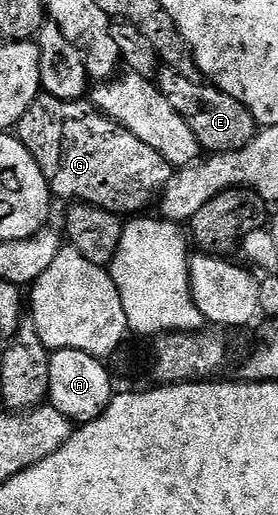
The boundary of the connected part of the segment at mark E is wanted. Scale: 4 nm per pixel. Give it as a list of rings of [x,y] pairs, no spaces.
[[[165,70],[160,73],[159,87],[167,102],[171,102],[171,106],[175,106],[179,114],[183,114],[187,126],[195,130],[195,136],[199,138],[202,149],[210,153],[238,152],[240,148],[248,148],[259,131],[259,125],[247,110],[247,106],[235,102],[235,98],[223,94],[208,82],[188,80]]]

